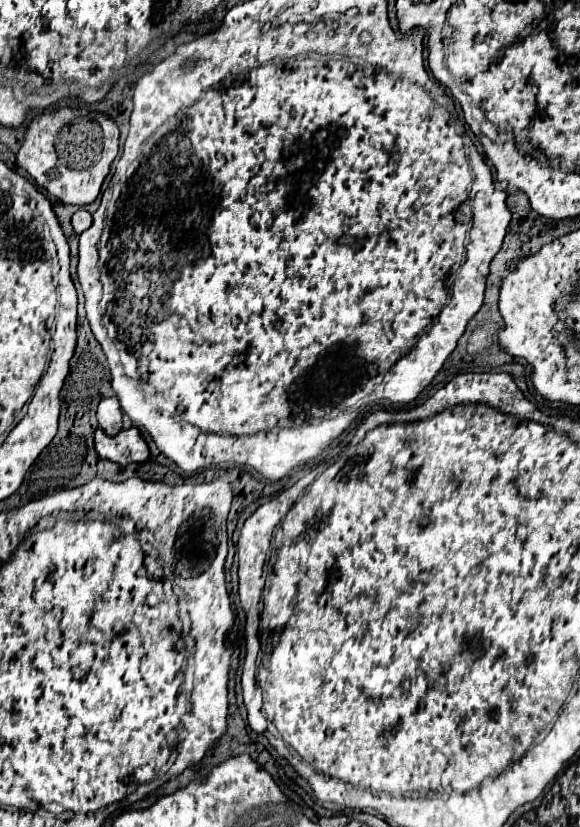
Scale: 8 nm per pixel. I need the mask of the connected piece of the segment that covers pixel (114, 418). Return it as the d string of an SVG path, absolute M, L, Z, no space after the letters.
M117 397L101 399L97 407L97 421L107 435L117 435L121 431L121 405Z

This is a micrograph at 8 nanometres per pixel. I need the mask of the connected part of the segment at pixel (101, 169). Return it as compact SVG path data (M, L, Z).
M59 109L55 113L39 113L31 121L17 153L17 165L23 167L49 195L63 203L83 207L97 199L117 153L119 129L107 115L91 109Z

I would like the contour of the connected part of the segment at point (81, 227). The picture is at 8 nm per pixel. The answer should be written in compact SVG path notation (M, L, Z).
M79 209L75 215L73 215L73 229L77 235L81 235L85 229L91 227L91 213Z

